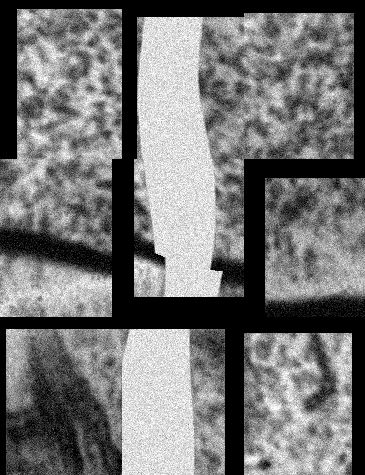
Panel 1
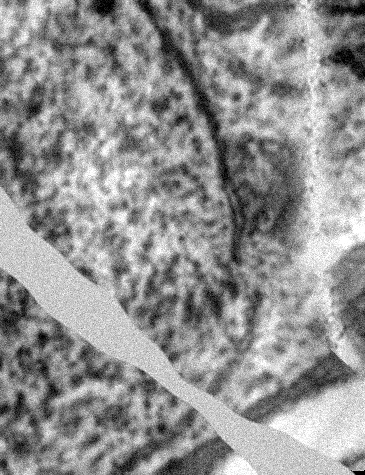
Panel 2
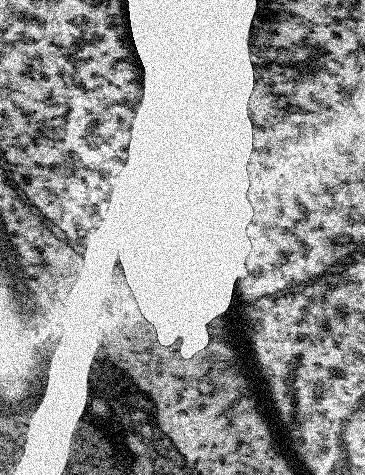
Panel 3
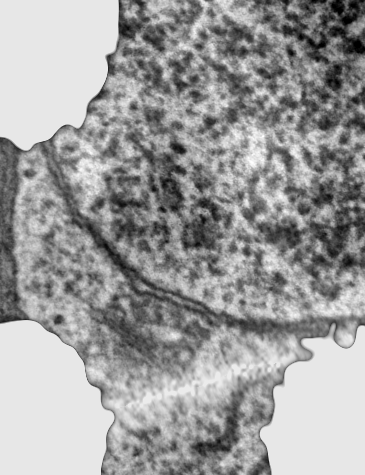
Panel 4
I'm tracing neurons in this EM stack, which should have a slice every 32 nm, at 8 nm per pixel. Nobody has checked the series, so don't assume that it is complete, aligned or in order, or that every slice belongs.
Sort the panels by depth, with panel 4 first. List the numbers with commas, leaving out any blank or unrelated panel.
4, 1, 2, 3

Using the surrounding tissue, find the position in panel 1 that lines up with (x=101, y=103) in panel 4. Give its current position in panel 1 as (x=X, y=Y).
(x=19, y=183)

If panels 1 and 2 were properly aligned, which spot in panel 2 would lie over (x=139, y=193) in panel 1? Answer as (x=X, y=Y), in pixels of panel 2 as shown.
(x=159, y=266)

